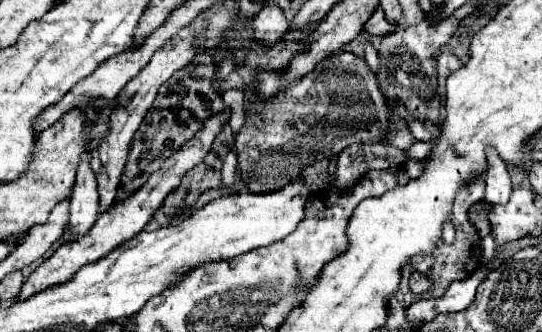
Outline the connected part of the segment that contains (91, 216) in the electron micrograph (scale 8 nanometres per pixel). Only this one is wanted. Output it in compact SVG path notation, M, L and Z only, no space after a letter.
M84 153L80 161L80 169L76 175L76 185L72 189L72 209L70 209L70 233L72 237L82 237L86 235L92 225L96 223L100 215L100 197L96 189L96 175L92 169L88 169L90 153Z

